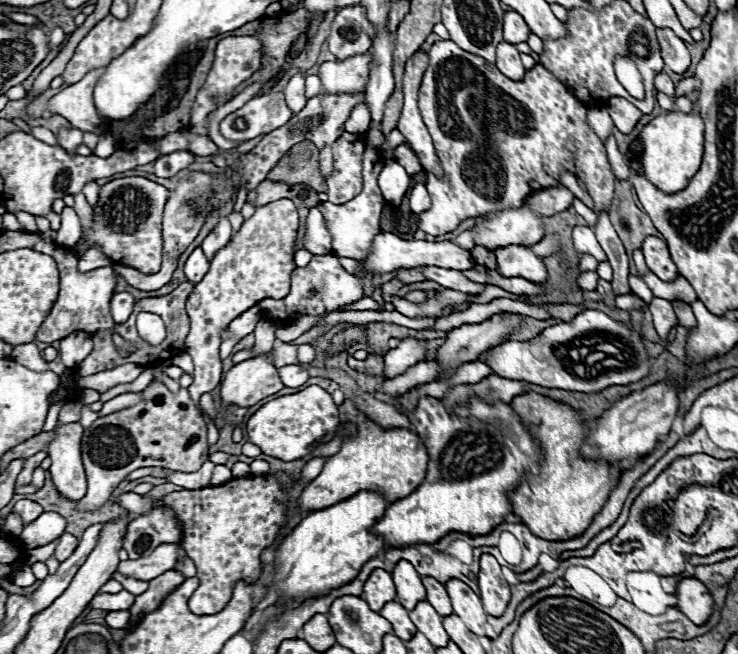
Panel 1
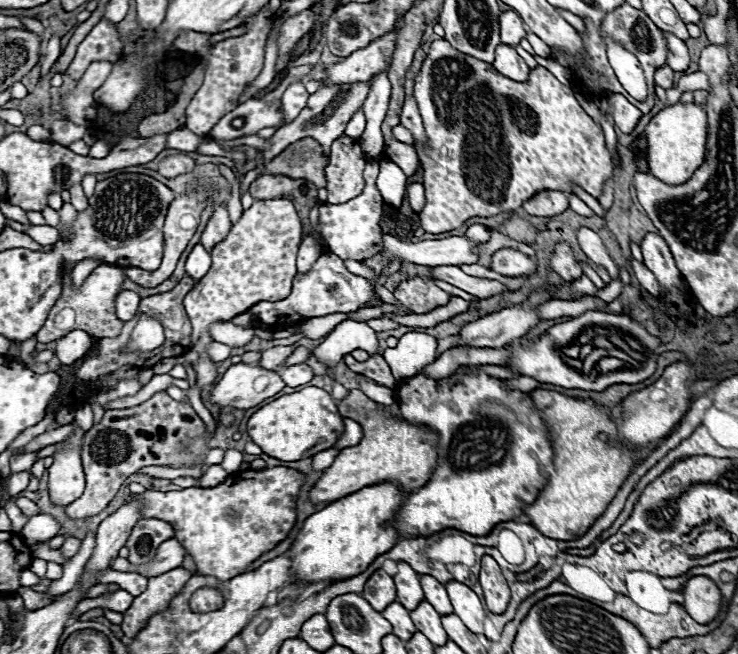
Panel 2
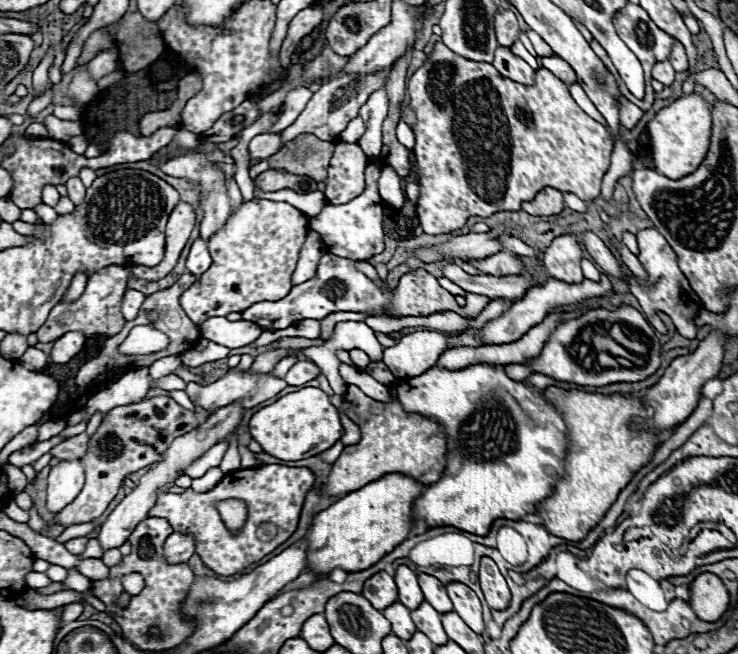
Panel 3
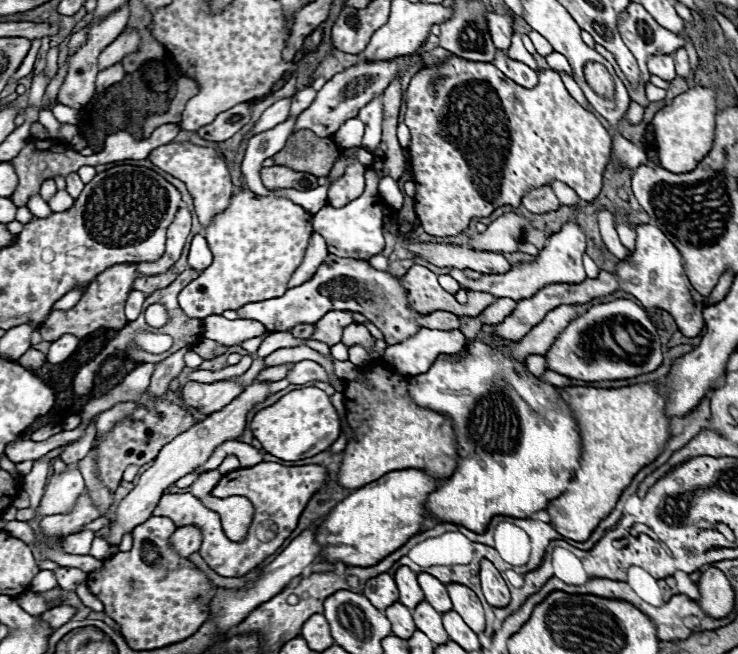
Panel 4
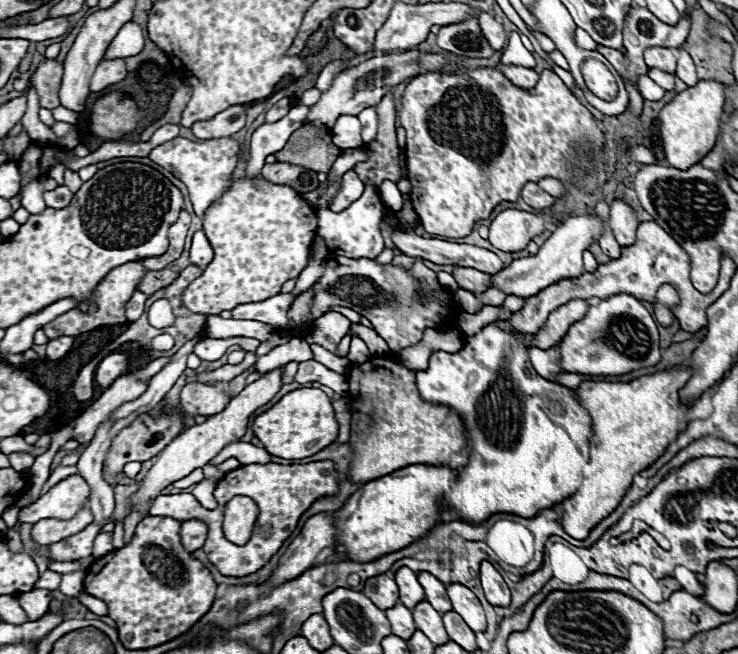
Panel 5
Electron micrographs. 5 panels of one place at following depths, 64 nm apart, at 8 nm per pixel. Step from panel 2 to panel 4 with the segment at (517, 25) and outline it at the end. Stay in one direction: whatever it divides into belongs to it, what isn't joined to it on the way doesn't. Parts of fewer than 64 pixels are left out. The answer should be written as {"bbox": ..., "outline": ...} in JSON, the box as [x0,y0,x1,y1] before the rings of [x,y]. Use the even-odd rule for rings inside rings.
{"bbox":[486,12,514,50],"outline":[[[490,12],[486,18],[488,18],[488,30],[492,34],[492,40],[494,40],[496,48],[506,50],[510,46],[510,38],[514,34],[512,14],[494,14],[494,12]]]}

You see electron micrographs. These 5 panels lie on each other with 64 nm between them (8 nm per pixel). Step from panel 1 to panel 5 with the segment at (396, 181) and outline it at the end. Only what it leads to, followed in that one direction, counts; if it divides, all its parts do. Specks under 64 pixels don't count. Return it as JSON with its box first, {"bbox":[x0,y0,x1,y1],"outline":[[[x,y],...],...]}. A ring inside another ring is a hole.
{"bbox":[378,180,402,210],"outline":[[[384,180],[382,184],[380,184],[380,188],[378,188],[378,192],[380,192],[380,198],[382,198],[382,202],[386,204],[386,206],[390,206],[392,210],[400,210],[402,208],[402,192],[398,190],[398,186],[394,184],[394,182],[390,182],[390,180]]]}

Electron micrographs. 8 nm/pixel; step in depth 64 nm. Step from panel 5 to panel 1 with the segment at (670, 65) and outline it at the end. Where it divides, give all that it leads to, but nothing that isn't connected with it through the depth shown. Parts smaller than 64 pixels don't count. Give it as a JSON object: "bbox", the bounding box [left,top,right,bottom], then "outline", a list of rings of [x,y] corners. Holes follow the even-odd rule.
{"bbox":[656,72,674,98],"outline":[[[660,72],[660,74],[656,76],[656,90],[658,90],[658,92],[664,92],[664,94],[670,96],[670,98],[674,98],[674,84],[672,84],[672,80],[670,80],[664,72]]]}

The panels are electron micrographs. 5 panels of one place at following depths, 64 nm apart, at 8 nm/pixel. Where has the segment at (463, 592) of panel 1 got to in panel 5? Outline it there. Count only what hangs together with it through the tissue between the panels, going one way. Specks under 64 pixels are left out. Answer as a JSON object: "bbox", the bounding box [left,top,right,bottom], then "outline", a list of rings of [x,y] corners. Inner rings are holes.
{"bbox":[448,584,486,632],"outline":[[[450,584],[448,586],[448,596],[452,600],[454,612],[458,612],[464,622],[474,630],[474,632],[484,632],[486,630],[486,616],[482,610],[482,604],[478,602],[478,598],[474,596],[474,592],[470,592],[466,586],[462,584]]]}

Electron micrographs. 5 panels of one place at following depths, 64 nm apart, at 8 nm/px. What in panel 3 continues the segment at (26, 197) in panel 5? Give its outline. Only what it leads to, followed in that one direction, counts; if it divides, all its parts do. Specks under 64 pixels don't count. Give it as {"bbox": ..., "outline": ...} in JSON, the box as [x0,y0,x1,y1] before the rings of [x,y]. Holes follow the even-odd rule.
{"bbox":[34,204,58,224],"outline":[[[40,204],[40,206],[36,206],[34,210],[36,210],[36,214],[40,216],[40,220],[42,220],[44,224],[52,224],[52,222],[58,218],[58,214],[56,214],[56,210],[54,210],[52,206]]]}

